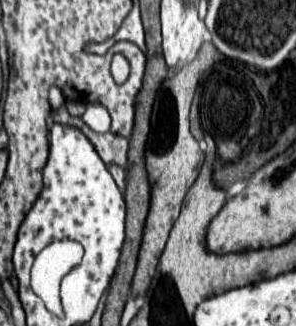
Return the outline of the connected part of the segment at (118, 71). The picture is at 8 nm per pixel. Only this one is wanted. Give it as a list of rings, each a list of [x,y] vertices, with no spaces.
[[[115,54],[113,62],[111,62],[111,74],[113,74],[113,80],[117,84],[123,84],[129,76],[129,66],[127,66],[127,60],[121,56],[121,54]]]

